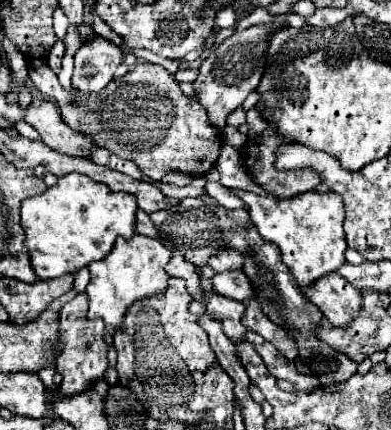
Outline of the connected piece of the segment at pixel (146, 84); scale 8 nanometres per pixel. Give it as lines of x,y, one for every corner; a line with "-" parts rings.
31,60
29,76
43,96
57,102
69,128
91,136
95,146
135,162
153,180
163,180
169,172
207,174
221,154
223,136
209,120
207,110
197,98
191,102
181,92
177,80
161,66
139,62
123,78
111,80
105,90
87,96
79,96
75,88
71,92
65,90
45,60

